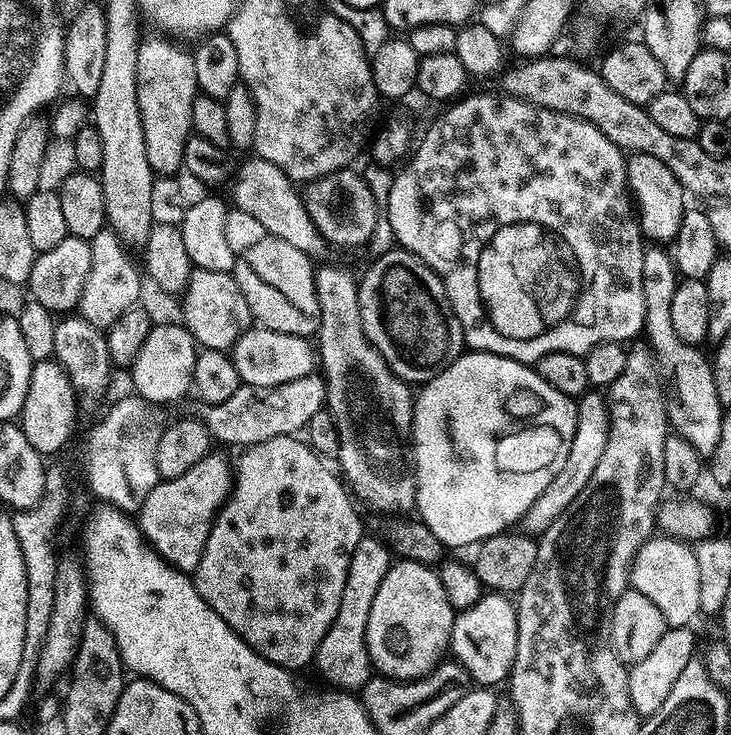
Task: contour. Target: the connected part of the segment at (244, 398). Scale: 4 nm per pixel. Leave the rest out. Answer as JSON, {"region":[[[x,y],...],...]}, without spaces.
{"region":[[[320,374],[311,376],[303,376],[289,384],[283,384],[277,388],[259,388],[253,384],[241,383],[238,390],[234,390],[234,394],[230,398],[226,398],[226,402],[215,405],[216,412],[216,428],[214,424],[214,436],[217,441],[220,440],[224,444],[240,444],[239,446],[251,446],[269,440],[275,436],[286,436],[296,434],[307,429],[310,418],[314,418],[314,414],[322,411],[326,404],[326,389],[324,386],[324,377]]]}

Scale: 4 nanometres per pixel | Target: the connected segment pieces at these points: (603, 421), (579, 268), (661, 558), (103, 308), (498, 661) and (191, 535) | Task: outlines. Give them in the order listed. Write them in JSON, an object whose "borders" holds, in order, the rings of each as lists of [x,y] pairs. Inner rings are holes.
{"borders":[[[[589,390],[579,397],[576,406],[576,433],[574,442],[570,442],[570,454],[566,456],[566,466],[562,466],[562,470],[558,472],[554,482],[550,482],[550,486],[535,500],[530,506],[530,510],[526,510],[522,528],[525,533],[531,534],[533,537],[539,538],[546,530],[550,530],[550,526],[554,526],[554,522],[558,522],[558,518],[570,506],[570,502],[574,502],[574,498],[578,498],[578,494],[585,492],[588,485],[593,483],[598,458],[602,458],[602,454],[606,450],[610,427],[608,401],[601,393],[599,396],[596,392],[599,391]]],[[[507,94],[499,95],[500,96],[465,95],[459,102],[445,107],[448,109],[429,126],[428,133],[426,133],[421,140],[419,137],[410,159],[403,165],[405,168],[393,178],[392,185],[388,188],[386,224],[388,220],[389,226],[392,227],[393,234],[396,235],[395,243],[406,251],[414,253],[418,258],[422,258],[424,265],[426,265],[427,268],[432,268],[436,272],[442,284],[444,280],[444,288],[448,291],[449,305],[447,304],[447,307],[450,309],[450,312],[450,307],[452,307],[453,313],[451,312],[451,315],[454,317],[454,320],[454,315],[456,315],[456,320],[460,323],[461,330],[464,331],[464,340],[468,343],[467,347],[473,352],[493,352],[494,354],[505,356],[511,360],[519,360],[521,364],[532,366],[535,365],[537,360],[541,360],[543,356],[551,352],[587,354],[588,351],[599,344],[628,342],[633,338],[639,337],[644,331],[644,312],[646,310],[643,282],[643,256],[646,249],[646,240],[640,231],[638,212],[634,207],[633,197],[630,195],[628,166],[625,153],[621,151],[600,128],[596,128],[590,120],[577,118],[567,112],[552,111],[543,108],[542,105],[532,104],[528,100],[520,99],[517,96]],[[516,218],[528,222],[530,226],[534,226],[534,224],[546,224],[548,230],[550,230],[550,234],[552,234],[552,236],[548,236],[548,240],[544,240],[544,246],[548,248],[548,252],[550,252],[550,256],[552,256],[552,266],[548,268],[548,272],[546,272],[546,276],[544,276],[544,302],[546,302],[548,298],[570,298],[570,302],[568,302],[570,308],[568,308],[568,312],[562,316],[562,342],[558,342],[558,334],[556,334],[556,332],[554,332],[554,342],[546,342],[546,338],[538,338],[538,340],[532,340],[532,344],[508,342],[508,340],[502,340],[502,338],[488,338],[488,326],[484,326],[486,320],[480,320],[480,306],[478,306],[478,302],[484,302],[484,292],[482,292],[482,282],[480,282],[480,266],[472,266],[474,256],[476,256],[476,252],[478,252],[478,246],[490,246],[490,244],[486,244],[486,242],[482,242],[482,240],[488,238],[490,234],[500,232],[500,230],[496,230],[498,224],[502,224],[504,220],[516,220]],[[454,246],[464,246],[464,254],[462,254],[460,262],[462,262],[462,264],[468,264],[468,266],[446,266],[446,264],[444,264],[444,266],[434,266],[438,264],[442,258],[446,258],[446,260],[448,260],[448,258],[454,258]]],[[[651,538],[641,546],[632,564],[630,584],[635,591],[646,594],[646,598],[650,598],[650,602],[654,602],[658,610],[662,610],[669,628],[686,628],[693,623],[691,620],[695,616],[701,615],[698,558],[695,551],[685,541],[671,538],[661,539]]],[[[105,226],[97,236],[92,237],[90,243],[92,246],[90,274],[86,278],[86,286],[82,290],[78,312],[83,319],[87,320],[89,324],[93,324],[95,328],[106,330],[118,318],[118,314],[130,310],[139,301],[136,299],[140,296],[140,276],[142,280],[142,272],[137,261],[136,264],[132,261],[132,256],[128,253],[131,251],[126,247],[124,241],[120,239],[119,233],[113,231],[111,227]]],[[[489,591],[480,597],[474,606],[457,611],[452,621],[451,655],[456,655],[464,663],[464,668],[476,679],[475,683],[480,686],[497,686],[509,679],[512,674],[512,663],[516,660],[518,650],[518,630],[520,618],[517,605],[512,604],[513,597],[503,592]]],[[[215,454],[202,457],[178,478],[160,480],[138,511],[138,527],[144,539],[152,545],[153,553],[182,573],[195,573],[212,532],[212,523],[228,499],[233,482],[234,472],[230,464]]]]}

